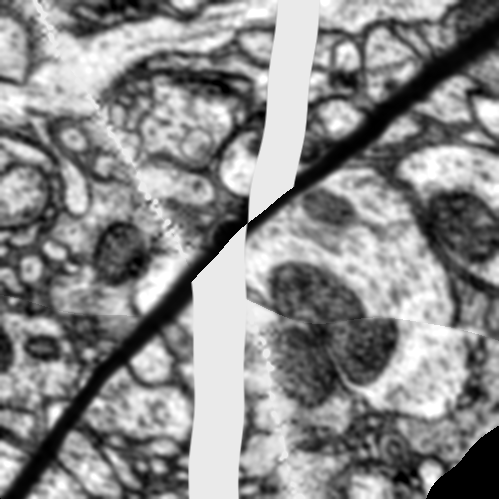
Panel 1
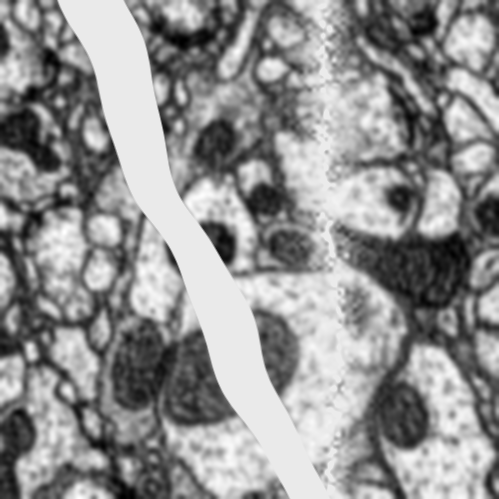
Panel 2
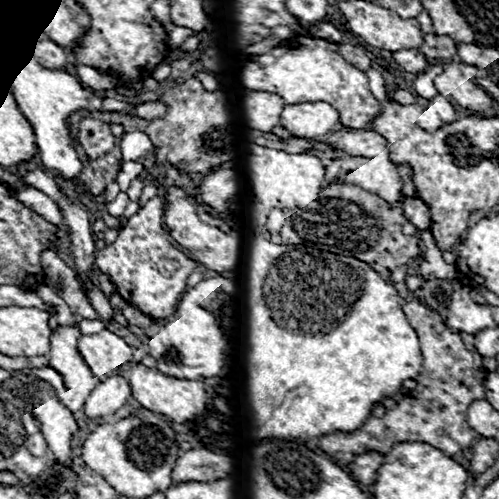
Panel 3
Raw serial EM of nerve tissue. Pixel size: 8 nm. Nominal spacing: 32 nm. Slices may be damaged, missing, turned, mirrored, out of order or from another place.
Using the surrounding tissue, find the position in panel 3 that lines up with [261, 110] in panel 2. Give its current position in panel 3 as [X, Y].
[166, 160]

